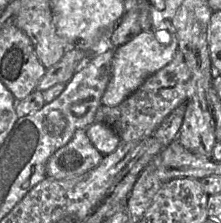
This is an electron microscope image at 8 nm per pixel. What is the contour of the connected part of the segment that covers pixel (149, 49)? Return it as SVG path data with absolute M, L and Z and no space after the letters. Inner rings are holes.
M164 20L156 27L151 27L147 31L140 31L131 41L115 48L111 63L110 79L101 98L101 104L104 106L120 104L133 94L150 75L166 66L177 51L178 40L171 20ZM161 29L167 31L170 35L168 44L159 43L155 37L155 32Z

